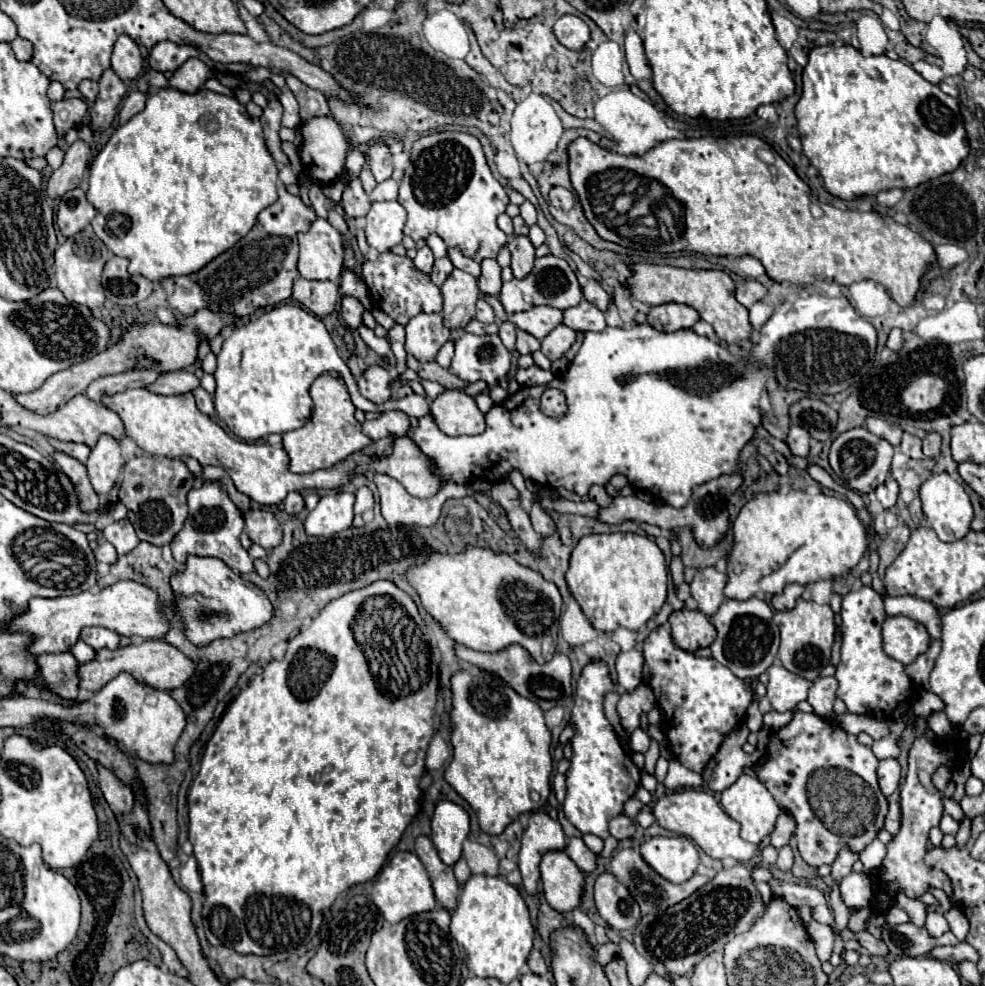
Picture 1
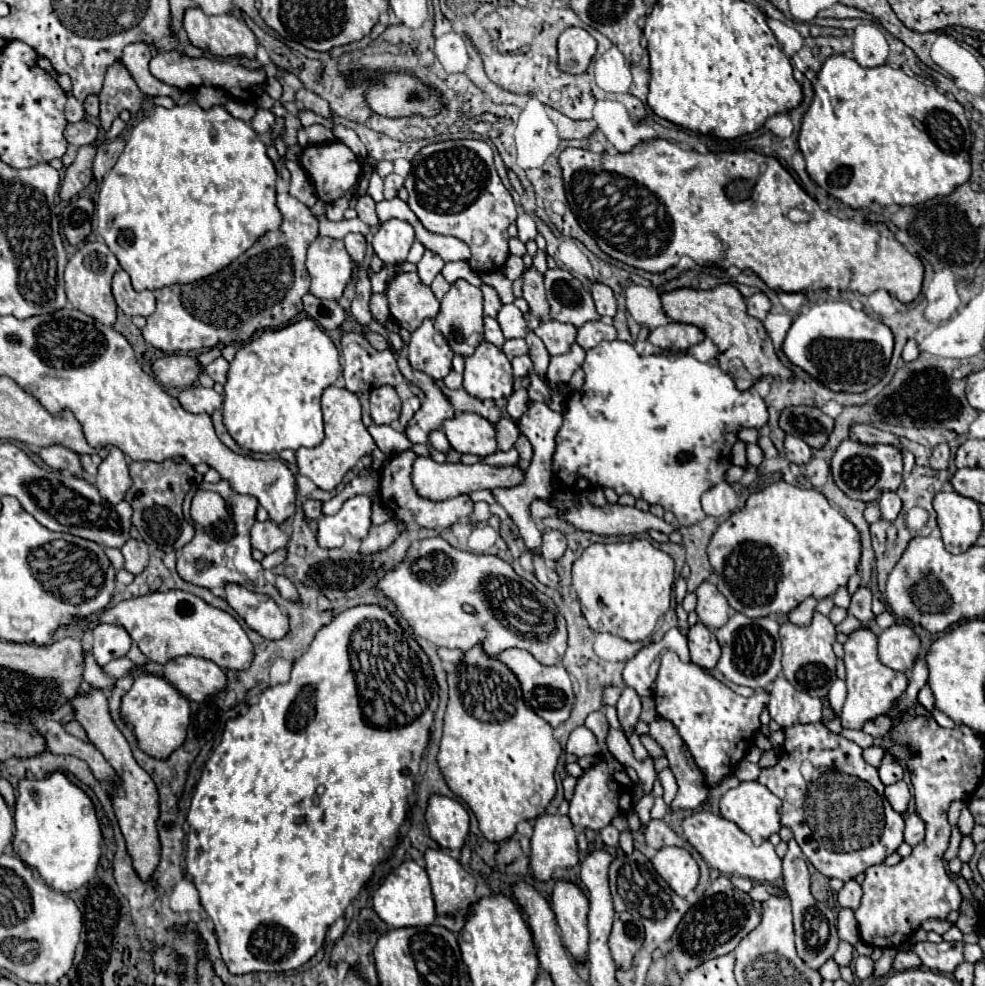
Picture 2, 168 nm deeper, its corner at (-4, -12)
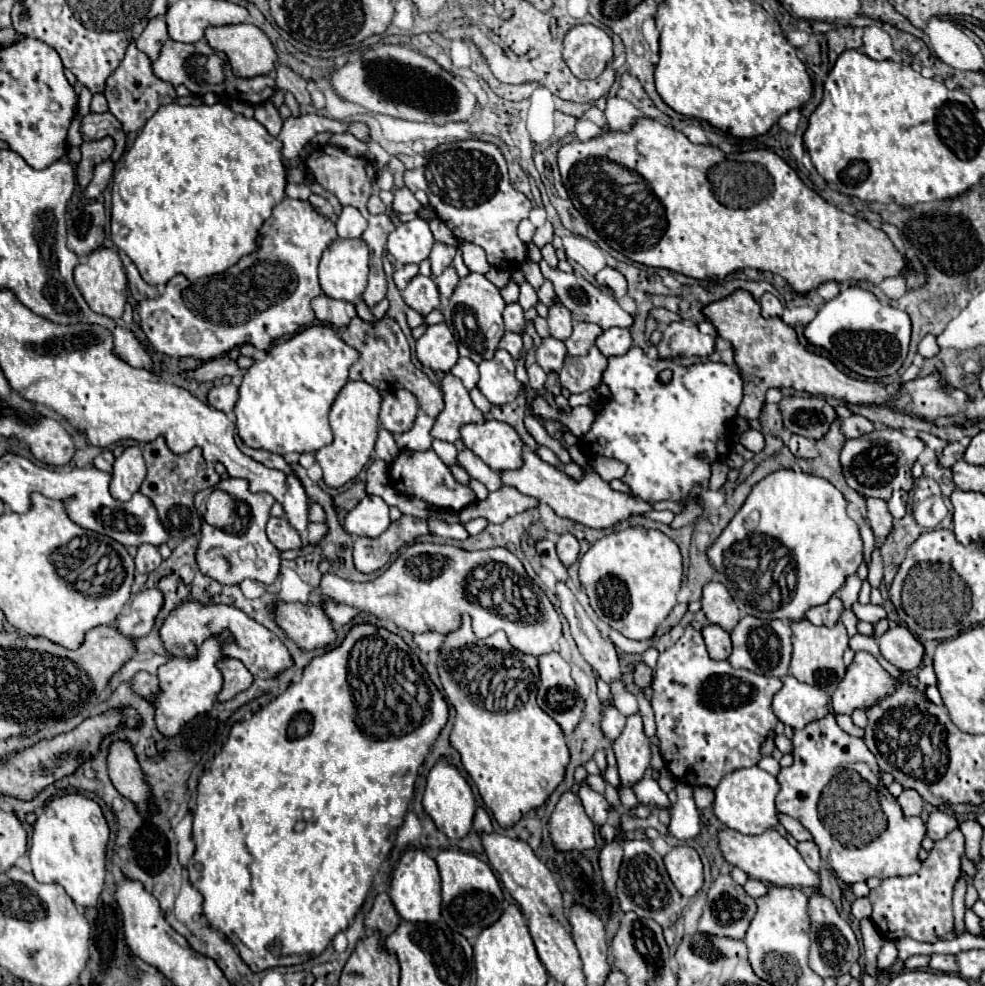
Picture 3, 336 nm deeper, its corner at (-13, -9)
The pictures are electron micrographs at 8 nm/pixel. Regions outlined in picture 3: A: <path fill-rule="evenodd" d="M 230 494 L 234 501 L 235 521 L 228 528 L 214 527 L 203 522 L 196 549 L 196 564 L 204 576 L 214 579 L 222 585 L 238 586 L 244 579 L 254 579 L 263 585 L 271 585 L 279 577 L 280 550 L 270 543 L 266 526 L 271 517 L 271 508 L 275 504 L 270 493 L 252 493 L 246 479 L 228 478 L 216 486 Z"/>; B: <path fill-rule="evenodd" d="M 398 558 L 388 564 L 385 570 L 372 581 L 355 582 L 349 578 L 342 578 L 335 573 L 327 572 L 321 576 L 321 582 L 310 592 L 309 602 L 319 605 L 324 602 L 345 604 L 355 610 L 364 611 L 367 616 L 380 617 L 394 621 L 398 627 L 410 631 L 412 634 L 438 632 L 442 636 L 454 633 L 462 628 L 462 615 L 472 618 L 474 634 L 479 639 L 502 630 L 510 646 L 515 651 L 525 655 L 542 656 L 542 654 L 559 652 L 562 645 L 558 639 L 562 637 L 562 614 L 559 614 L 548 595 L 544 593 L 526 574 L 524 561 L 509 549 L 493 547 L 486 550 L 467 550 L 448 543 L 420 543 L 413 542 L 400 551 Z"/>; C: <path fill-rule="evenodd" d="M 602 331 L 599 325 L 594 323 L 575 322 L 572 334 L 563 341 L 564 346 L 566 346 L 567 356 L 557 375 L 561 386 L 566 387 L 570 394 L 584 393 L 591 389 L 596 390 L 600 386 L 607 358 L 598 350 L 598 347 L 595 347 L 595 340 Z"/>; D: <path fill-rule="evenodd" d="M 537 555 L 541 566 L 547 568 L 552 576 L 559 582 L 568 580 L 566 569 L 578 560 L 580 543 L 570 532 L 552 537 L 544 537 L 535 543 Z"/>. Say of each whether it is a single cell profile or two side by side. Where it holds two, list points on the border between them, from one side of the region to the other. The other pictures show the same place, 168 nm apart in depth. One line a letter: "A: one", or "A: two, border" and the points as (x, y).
A: one
B: one
C: two, border (594, 344), (588, 348), (586, 354), (567, 356)
D: two, border (554, 539), (556, 554), (567, 567)

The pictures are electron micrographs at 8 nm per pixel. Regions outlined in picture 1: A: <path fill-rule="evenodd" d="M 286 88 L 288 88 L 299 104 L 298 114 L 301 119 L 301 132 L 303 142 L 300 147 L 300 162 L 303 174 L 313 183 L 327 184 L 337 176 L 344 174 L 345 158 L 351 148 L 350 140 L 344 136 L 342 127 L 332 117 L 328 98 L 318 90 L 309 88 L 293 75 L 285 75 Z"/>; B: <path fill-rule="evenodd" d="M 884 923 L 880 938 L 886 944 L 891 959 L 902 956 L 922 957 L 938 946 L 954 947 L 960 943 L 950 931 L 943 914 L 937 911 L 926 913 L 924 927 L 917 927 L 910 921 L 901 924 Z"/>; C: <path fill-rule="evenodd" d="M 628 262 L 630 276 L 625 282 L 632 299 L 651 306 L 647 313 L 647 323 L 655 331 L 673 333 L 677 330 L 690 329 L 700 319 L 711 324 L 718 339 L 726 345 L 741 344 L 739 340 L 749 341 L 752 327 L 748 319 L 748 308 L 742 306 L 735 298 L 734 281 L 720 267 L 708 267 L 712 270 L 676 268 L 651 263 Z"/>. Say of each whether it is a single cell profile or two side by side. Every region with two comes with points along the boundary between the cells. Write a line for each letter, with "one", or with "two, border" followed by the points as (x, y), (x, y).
A: two, border (331, 115), (319, 115), (301, 125)
B: two, border (923, 927), (933, 937), (937, 937), (947, 930), (949, 931)
C: two, border (651, 307), (669, 301), (686, 303), (699, 314), (700, 318)

